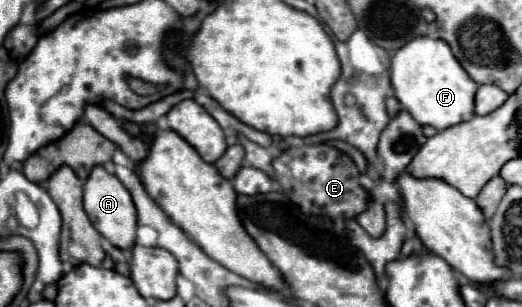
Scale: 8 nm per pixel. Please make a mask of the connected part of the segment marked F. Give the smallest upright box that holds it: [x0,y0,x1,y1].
[390,35,478,131]

